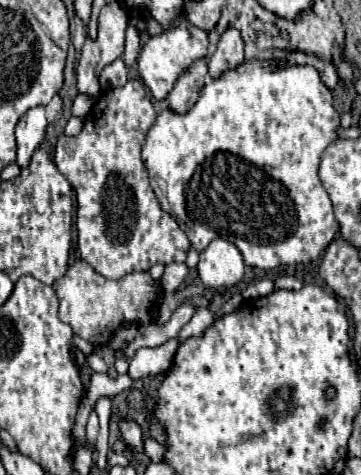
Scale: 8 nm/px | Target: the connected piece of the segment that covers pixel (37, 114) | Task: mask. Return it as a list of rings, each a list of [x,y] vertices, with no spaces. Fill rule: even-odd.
[[[44,106],[30,108],[16,124],[16,142],[18,142],[18,166],[28,166],[32,154],[38,150],[46,136],[46,114]]]

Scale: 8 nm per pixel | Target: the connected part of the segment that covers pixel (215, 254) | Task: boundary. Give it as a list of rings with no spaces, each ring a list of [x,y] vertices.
[[[212,240],[208,250],[200,252],[198,274],[206,288],[238,284],[244,278],[244,260],[240,250],[228,240]]]

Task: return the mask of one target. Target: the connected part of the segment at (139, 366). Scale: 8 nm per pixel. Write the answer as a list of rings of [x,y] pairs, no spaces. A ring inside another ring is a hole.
[[[170,340],[160,348],[138,348],[132,362],[130,362],[130,376],[134,380],[150,376],[150,374],[160,374],[168,372],[170,360],[178,348],[178,340]]]

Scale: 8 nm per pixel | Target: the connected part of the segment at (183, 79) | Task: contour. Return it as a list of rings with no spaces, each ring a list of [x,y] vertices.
[[[198,58],[188,70],[184,70],[178,76],[172,92],[168,94],[168,102],[172,108],[176,108],[176,112],[186,112],[198,100],[206,74],[208,74],[208,60]]]

